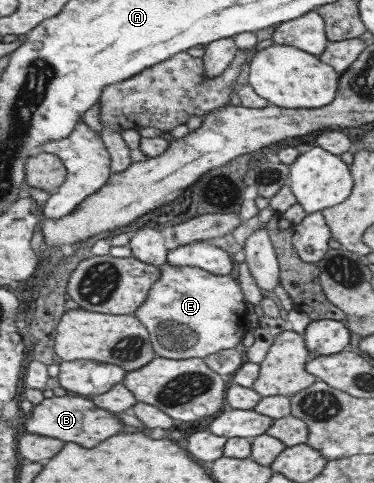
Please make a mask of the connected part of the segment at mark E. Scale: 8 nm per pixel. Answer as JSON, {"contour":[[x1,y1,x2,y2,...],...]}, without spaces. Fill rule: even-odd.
{"contour":[[165,262,158,266,159,276,150,287,141,306,133,315,146,328,150,345,155,357,183,360,184,358,205,358,219,350,235,348,243,334,249,330,249,319,241,287,229,275,215,275,195,266,169,265]]}

